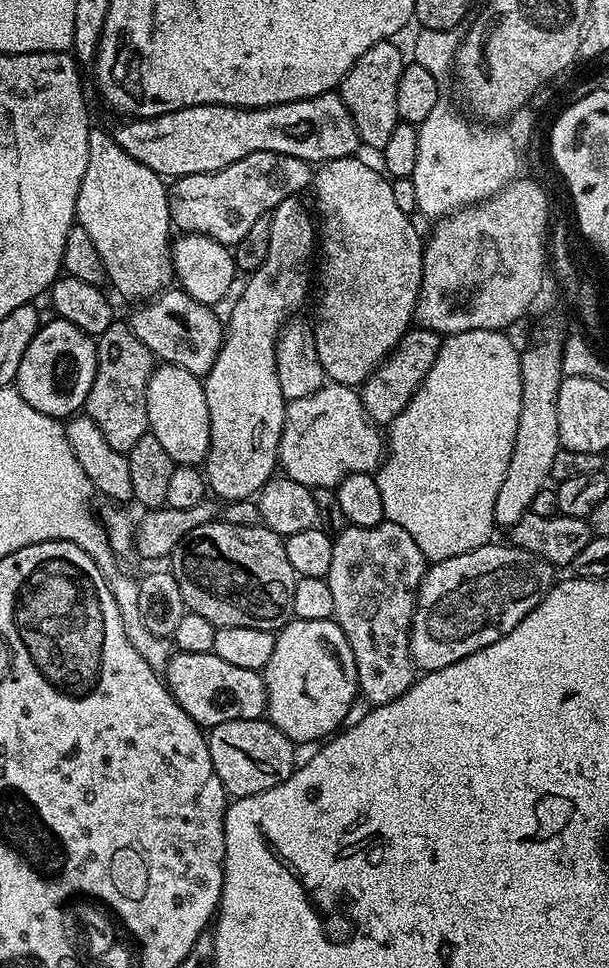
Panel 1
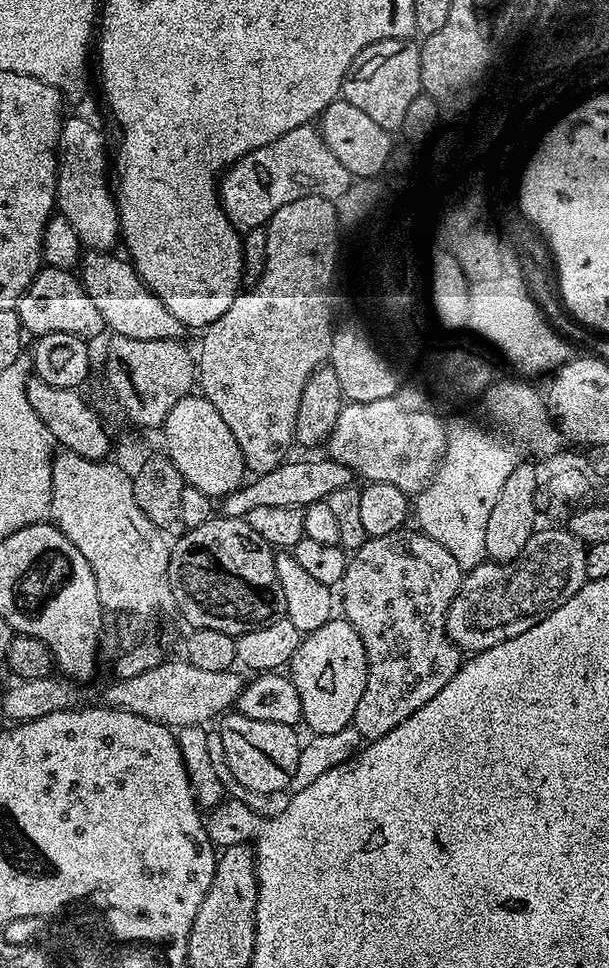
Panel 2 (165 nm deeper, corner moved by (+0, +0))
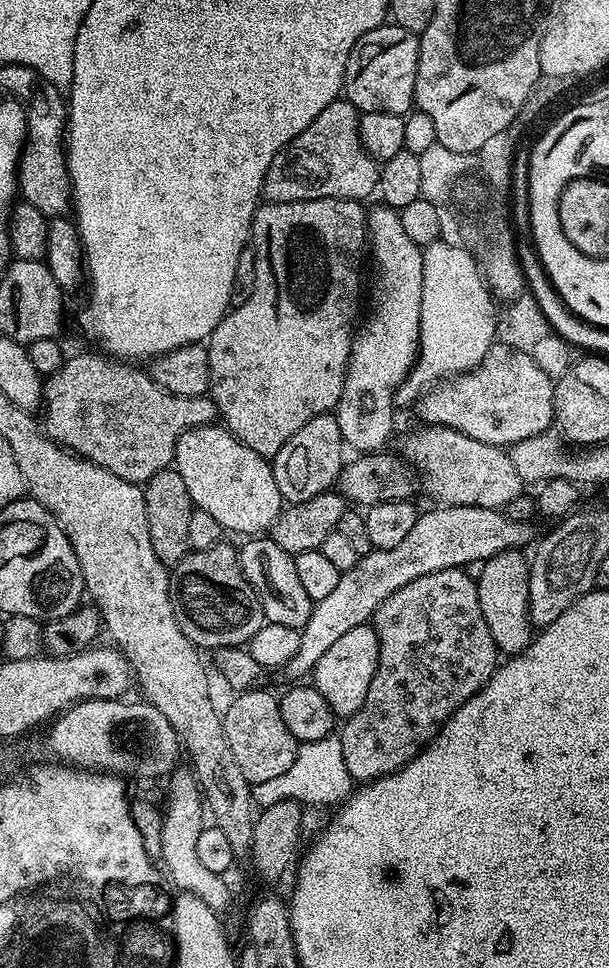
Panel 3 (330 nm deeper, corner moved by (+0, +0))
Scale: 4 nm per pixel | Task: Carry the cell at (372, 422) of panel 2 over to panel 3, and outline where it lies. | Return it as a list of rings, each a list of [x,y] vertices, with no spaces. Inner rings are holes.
[[[428,426],[423,430],[425,432],[418,433],[409,442],[406,456],[410,461],[411,467],[418,473],[423,487],[425,484],[428,487],[429,494],[436,499],[433,501],[439,502],[444,506],[453,504],[470,506],[473,504],[479,508],[499,508],[503,510],[510,502],[514,502],[514,498],[525,495],[526,481],[520,477],[518,470],[514,470],[512,457],[503,447],[475,441],[474,438],[470,438],[456,429]]]

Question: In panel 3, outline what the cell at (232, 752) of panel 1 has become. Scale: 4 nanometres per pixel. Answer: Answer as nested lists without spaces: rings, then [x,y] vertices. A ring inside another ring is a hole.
[[[256,691],[233,695],[232,705],[222,712],[230,750],[234,750],[234,759],[238,766],[242,766],[242,774],[251,785],[286,774],[286,770],[290,770],[290,762],[294,762],[298,747],[294,734],[290,734],[290,730],[286,730],[286,722],[282,722],[279,699],[268,692]]]

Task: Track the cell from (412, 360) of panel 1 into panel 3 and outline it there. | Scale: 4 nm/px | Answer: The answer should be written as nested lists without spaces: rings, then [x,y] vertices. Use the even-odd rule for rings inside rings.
[[[504,340],[495,341],[483,363],[453,378],[433,385],[417,400],[414,411],[425,425],[456,429],[475,441],[496,447],[508,448],[526,438],[547,433],[555,416],[553,414],[554,380],[545,374],[534,361],[529,351],[517,346],[510,346]]]

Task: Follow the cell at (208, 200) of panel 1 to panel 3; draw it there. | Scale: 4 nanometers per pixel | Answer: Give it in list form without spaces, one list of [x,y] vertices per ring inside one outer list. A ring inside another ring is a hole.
[[[347,98],[330,102],[330,106],[270,162],[263,199],[274,204],[318,198],[367,201],[367,196],[380,187],[380,164],[362,146],[360,118],[361,113]]]

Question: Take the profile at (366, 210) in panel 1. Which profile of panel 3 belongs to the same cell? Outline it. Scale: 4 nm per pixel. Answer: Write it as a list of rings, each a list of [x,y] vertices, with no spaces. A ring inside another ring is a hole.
[[[387,206],[367,209],[368,238],[370,256],[376,259],[380,269],[376,272],[376,285],[372,288],[372,309],[364,329],[355,333],[352,353],[348,359],[348,369],[344,375],[342,398],[334,409],[342,438],[349,449],[357,448],[357,453],[379,452],[392,436],[392,404],[396,400],[396,389],[406,373],[411,369],[420,350],[420,323],[422,322],[422,258],[421,245],[410,242],[402,227],[399,211]]]

